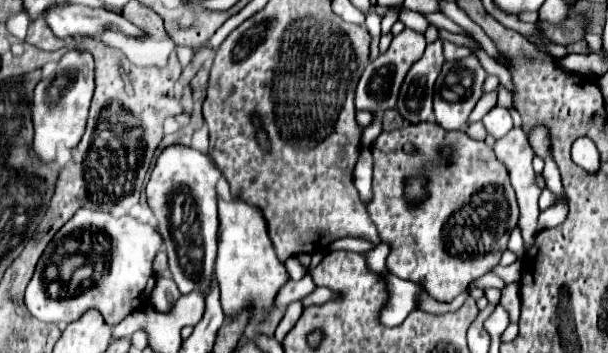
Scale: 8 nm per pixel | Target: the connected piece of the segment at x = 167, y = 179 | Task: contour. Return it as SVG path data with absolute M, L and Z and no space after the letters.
M168 145L156 159L146 185L146 201L158 219L158 233L164 239L168 265L182 293L194 289L208 291L212 281L218 237L218 179L220 171L204 153L186 145Z

